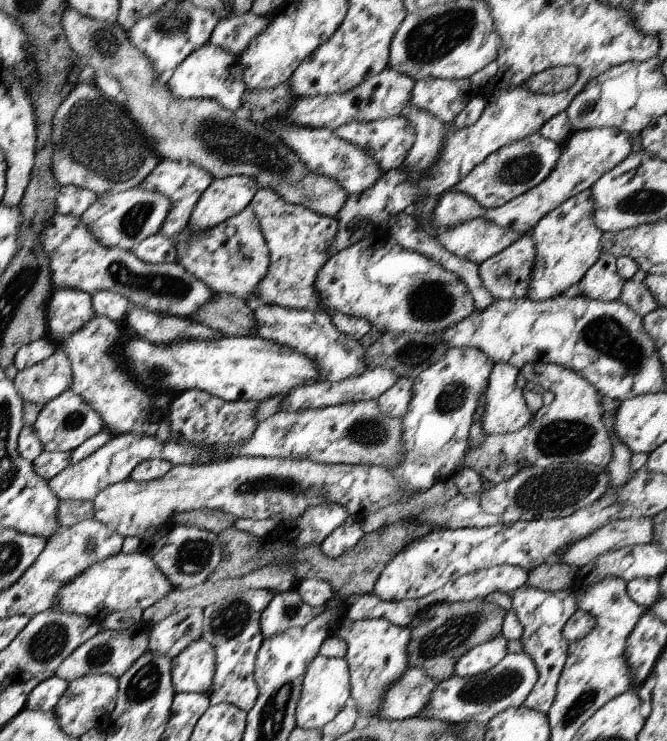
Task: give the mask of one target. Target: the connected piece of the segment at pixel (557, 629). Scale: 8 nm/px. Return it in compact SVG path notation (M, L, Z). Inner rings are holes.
M524 586L513 590L510 597L512 598L512 610L523 626L523 633L519 638L523 644L521 652L530 656L539 674L532 692L526 697L523 704L547 714L554 702L557 684L567 659L570 642L564 638L563 628L578 609L575 594L571 589L548 592Z

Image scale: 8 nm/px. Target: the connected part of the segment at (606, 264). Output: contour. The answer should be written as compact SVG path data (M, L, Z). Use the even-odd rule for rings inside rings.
M602 253L574 288L589 299L610 302L619 298L625 282L618 274L617 260L611 254Z

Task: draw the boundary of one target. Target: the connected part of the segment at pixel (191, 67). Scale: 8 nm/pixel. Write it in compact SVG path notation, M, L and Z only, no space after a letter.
M206 43L189 54L172 73L166 84L173 95L183 99L216 99L224 108L238 110L247 89L243 79L243 68L238 57L216 45Z

